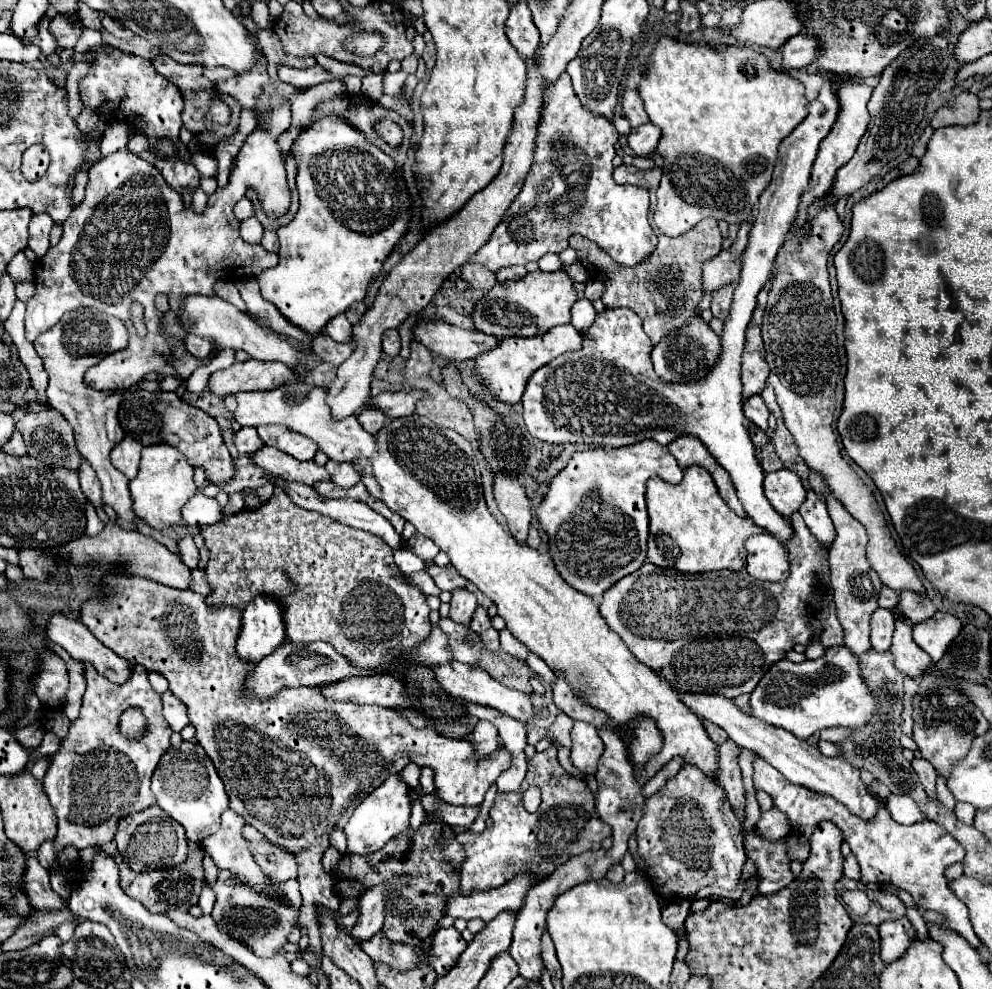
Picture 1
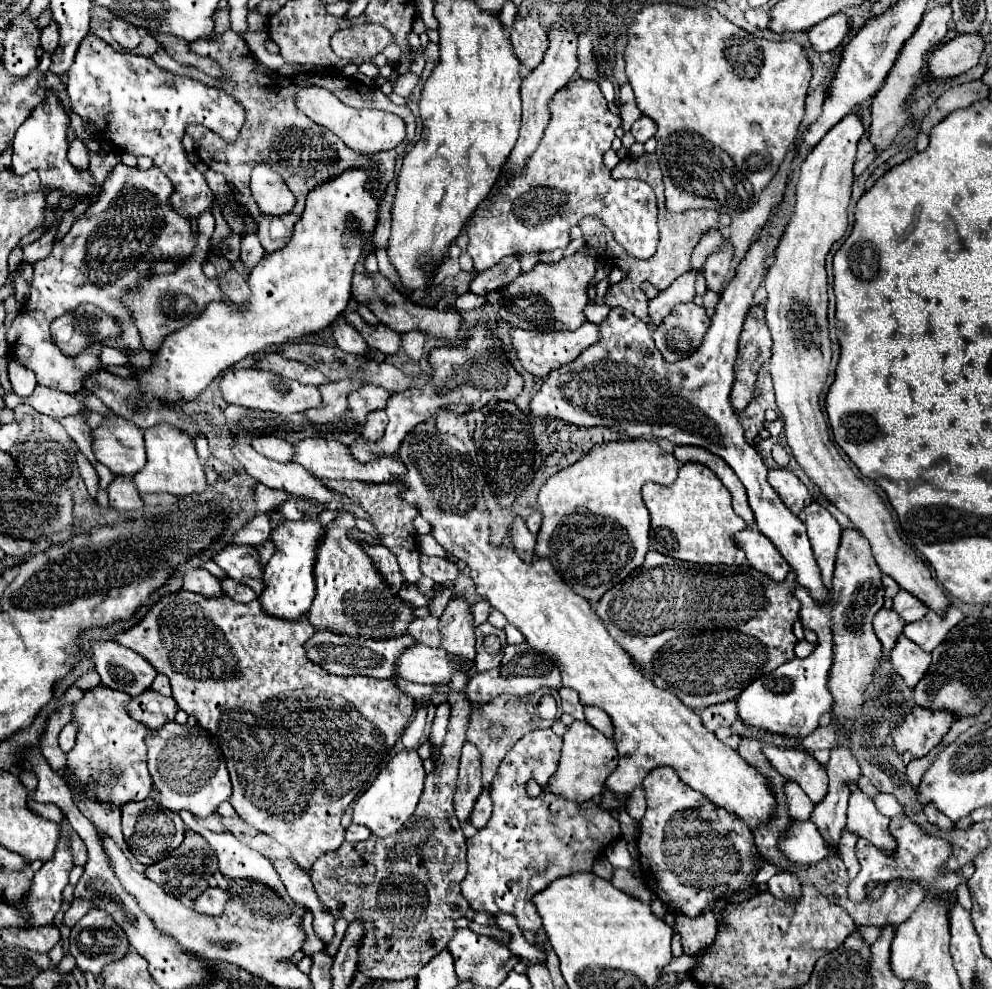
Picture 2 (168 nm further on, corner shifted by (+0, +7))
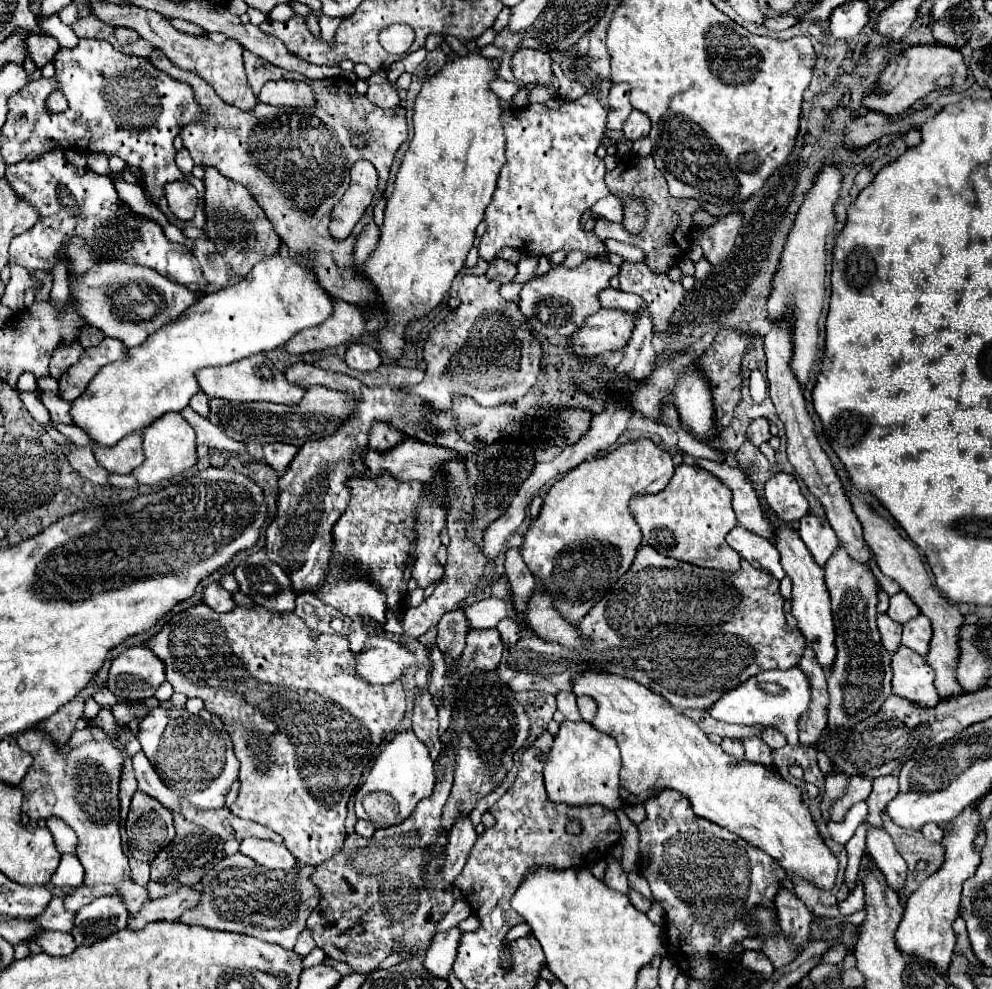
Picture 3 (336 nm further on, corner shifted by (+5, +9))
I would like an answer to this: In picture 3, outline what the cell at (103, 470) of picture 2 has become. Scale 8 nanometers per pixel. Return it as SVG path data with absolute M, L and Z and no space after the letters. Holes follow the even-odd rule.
M54 423L54 427L62 434L66 435L71 442L78 447L84 447L90 444L90 439L82 429L75 427L74 425L57 424Z

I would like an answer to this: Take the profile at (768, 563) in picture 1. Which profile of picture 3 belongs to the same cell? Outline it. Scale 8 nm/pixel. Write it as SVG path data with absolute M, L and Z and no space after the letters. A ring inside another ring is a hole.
M737 525L729 531L727 535L727 543L743 557L747 559L753 567L761 569L761 571L769 571L775 579L783 579L785 571L779 563L779 551L775 549L775 545L765 539L759 537L755 533L751 533L749 529Z

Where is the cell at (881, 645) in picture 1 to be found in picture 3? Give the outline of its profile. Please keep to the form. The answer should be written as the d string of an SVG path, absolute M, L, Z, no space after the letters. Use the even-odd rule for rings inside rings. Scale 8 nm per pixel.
M885 613L877 615L877 627L881 633L881 643L889 653L895 653L901 645L901 625L889 619Z

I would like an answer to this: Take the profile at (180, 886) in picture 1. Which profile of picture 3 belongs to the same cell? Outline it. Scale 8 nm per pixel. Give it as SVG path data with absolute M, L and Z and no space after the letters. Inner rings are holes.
M175 815L175 839L167 847L159 851L159 855L151 861L151 881L167 881L167 883L181 883L181 885L195 885L201 881L201 877L221 861L223 857L223 839L213 835L211 831L205 831L205 827L199 827L195 823L185 821L181 815Z

